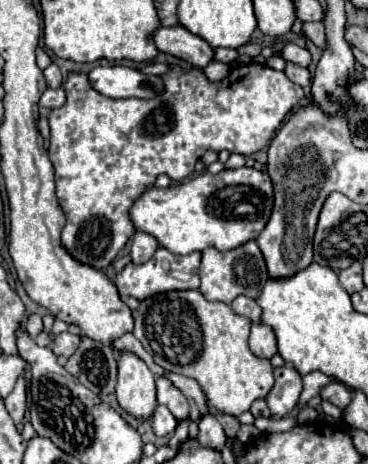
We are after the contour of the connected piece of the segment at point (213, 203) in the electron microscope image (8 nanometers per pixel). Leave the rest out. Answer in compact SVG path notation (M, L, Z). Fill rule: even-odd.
M236 168L236 170L222 170L218 174L204 172L196 178L190 178L186 182L180 182L176 186L168 188L148 188L144 190L130 208L130 220L136 228L136 232L146 232L158 240L158 244L174 254L192 254L196 250L204 248L218 248L218 250L232 250L246 240L258 238L262 228L266 226L266 220L272 212L272 182L266 172L260 172L256 168Z

